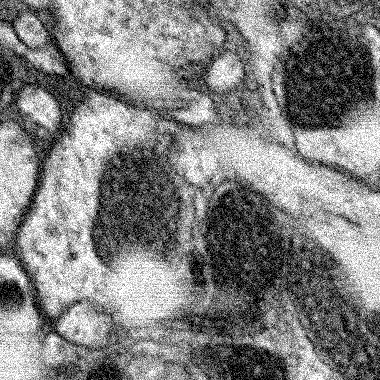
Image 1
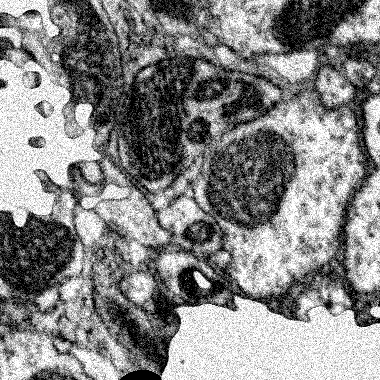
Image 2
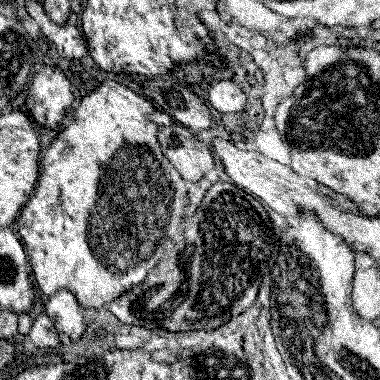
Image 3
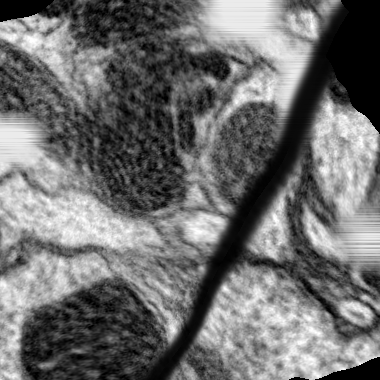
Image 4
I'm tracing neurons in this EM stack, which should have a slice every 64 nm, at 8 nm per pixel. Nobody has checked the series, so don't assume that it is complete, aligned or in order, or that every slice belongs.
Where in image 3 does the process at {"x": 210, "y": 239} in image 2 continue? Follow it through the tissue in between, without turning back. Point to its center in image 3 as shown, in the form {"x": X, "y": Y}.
{"x": 181, "y": 145}

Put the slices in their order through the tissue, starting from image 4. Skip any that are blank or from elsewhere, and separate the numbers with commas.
4, 1, 3, 2

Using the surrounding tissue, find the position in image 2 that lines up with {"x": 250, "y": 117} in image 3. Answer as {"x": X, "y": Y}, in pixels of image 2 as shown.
{"x": 110, "y": 267}

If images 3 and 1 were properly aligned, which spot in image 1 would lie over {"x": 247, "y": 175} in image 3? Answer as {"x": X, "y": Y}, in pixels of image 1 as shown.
{"x": 251, "y": 167}

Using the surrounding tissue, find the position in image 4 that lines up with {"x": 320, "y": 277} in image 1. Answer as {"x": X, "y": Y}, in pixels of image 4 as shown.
{"x": 53, "y": 131}

